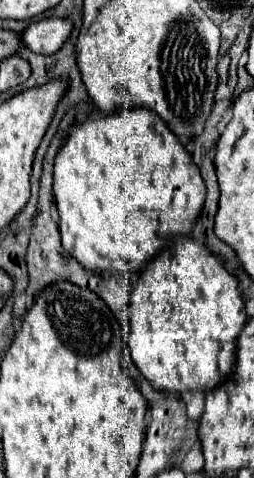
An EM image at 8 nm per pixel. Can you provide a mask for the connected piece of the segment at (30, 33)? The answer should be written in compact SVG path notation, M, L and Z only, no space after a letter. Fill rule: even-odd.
M45 18L31 22L31 26L23 32L23 42L37 54L55 54L69 38L71 30L73 22L69 18Z

